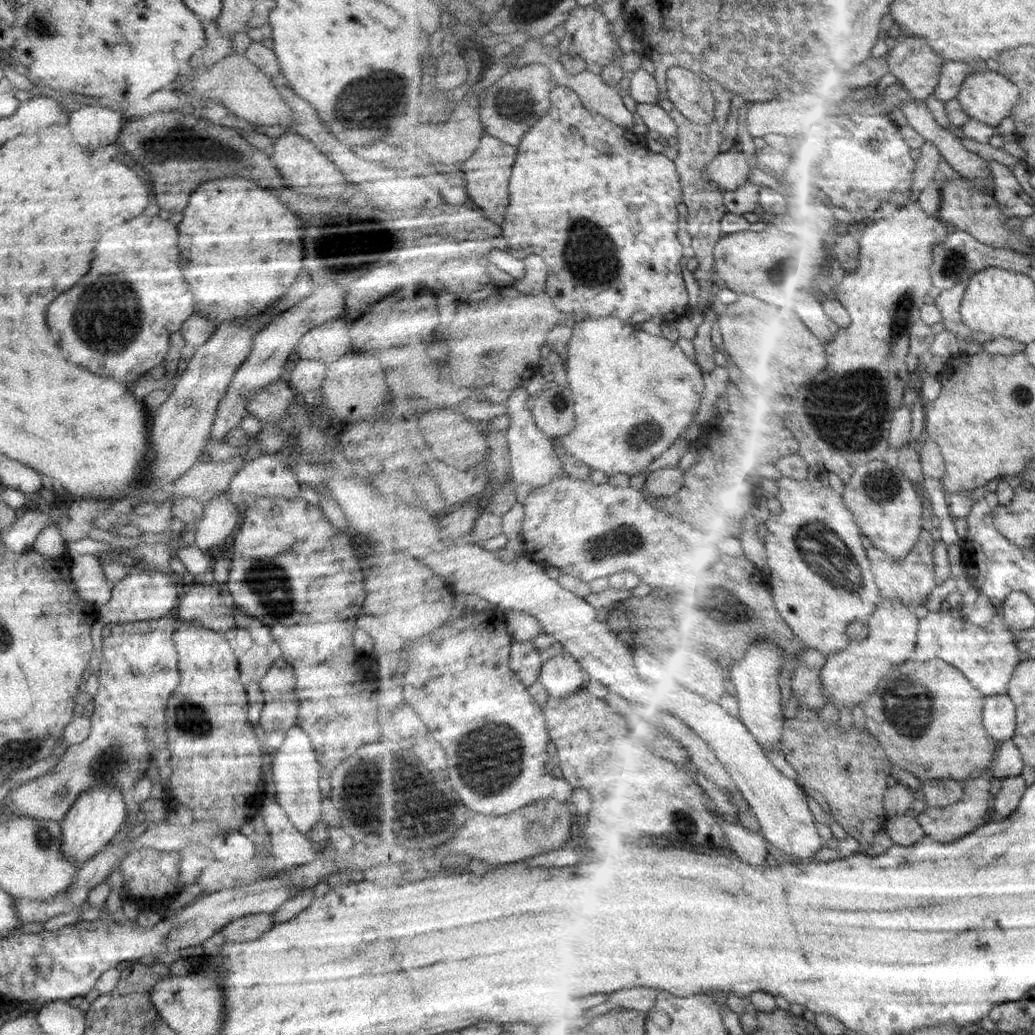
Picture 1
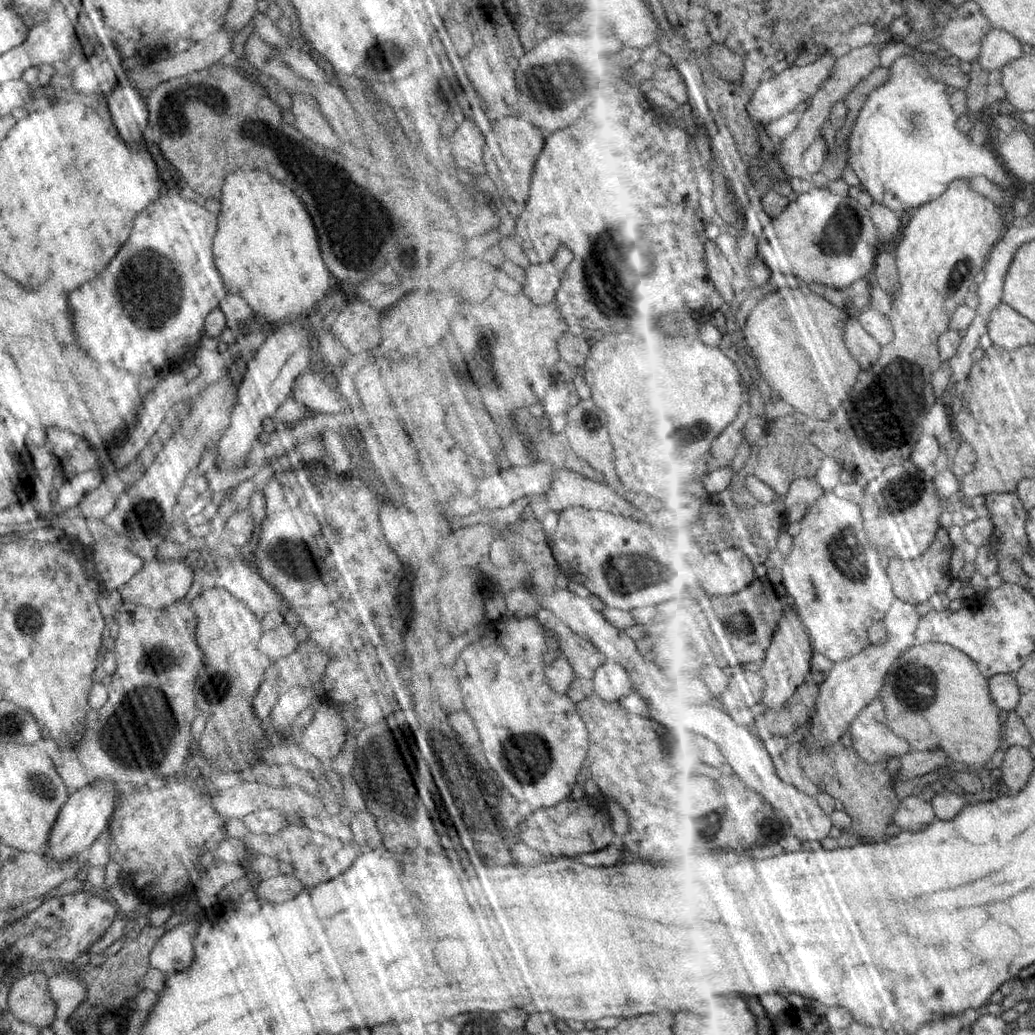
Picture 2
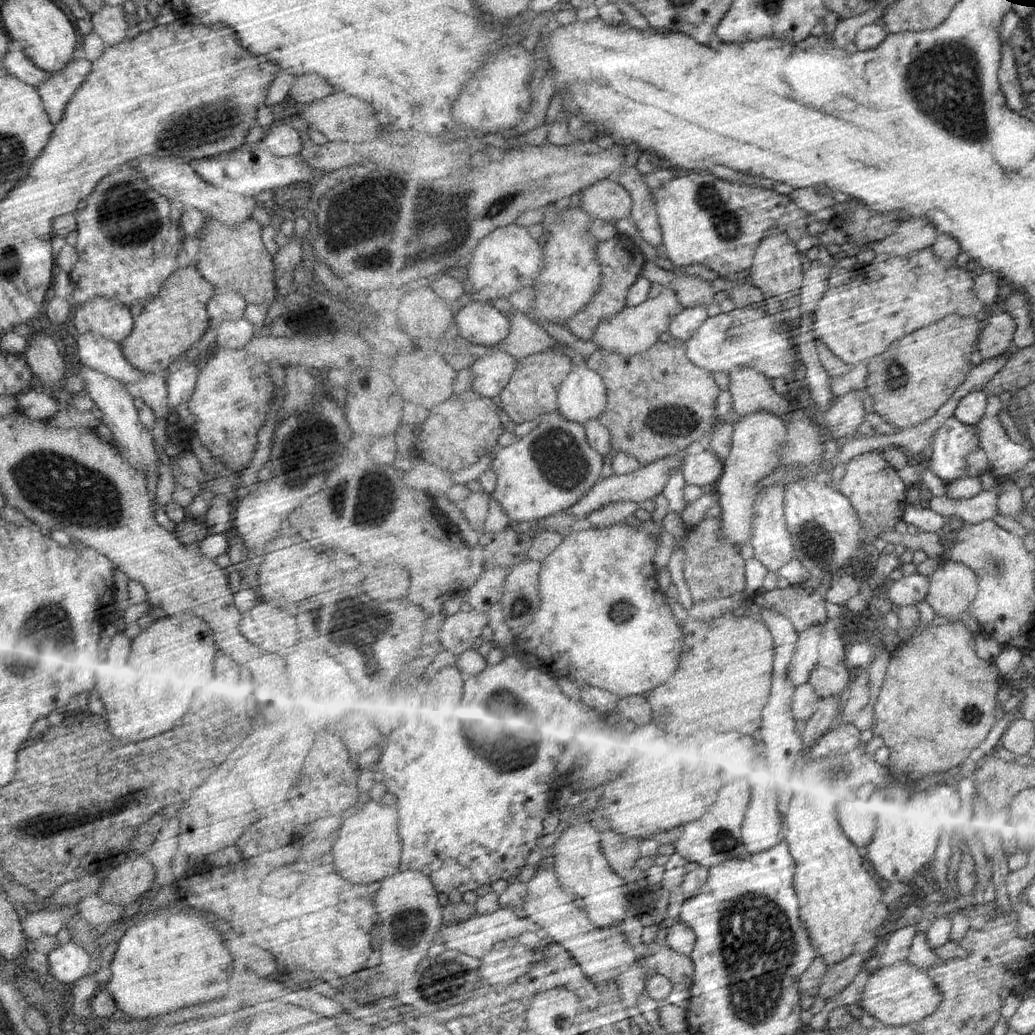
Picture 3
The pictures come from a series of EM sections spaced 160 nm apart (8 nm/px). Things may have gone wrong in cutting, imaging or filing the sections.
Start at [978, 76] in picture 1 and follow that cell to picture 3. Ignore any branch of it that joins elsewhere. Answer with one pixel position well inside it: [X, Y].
[903, 994]

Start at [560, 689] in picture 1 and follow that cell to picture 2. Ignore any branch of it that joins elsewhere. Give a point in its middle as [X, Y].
[612, 684]

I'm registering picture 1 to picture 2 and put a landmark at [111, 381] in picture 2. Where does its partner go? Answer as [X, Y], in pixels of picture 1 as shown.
[80, 405]

